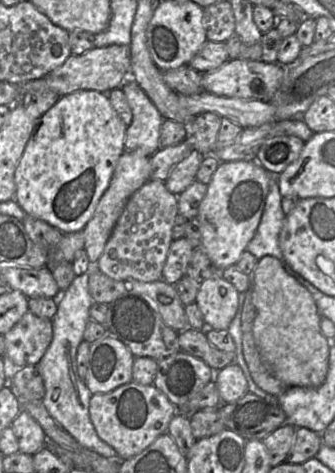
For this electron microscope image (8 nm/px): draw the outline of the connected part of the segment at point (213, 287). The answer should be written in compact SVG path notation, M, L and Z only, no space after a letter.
M215 275L203 281L198 288L195 304L202 313L206 329L227 330L238 310L239 292Z

